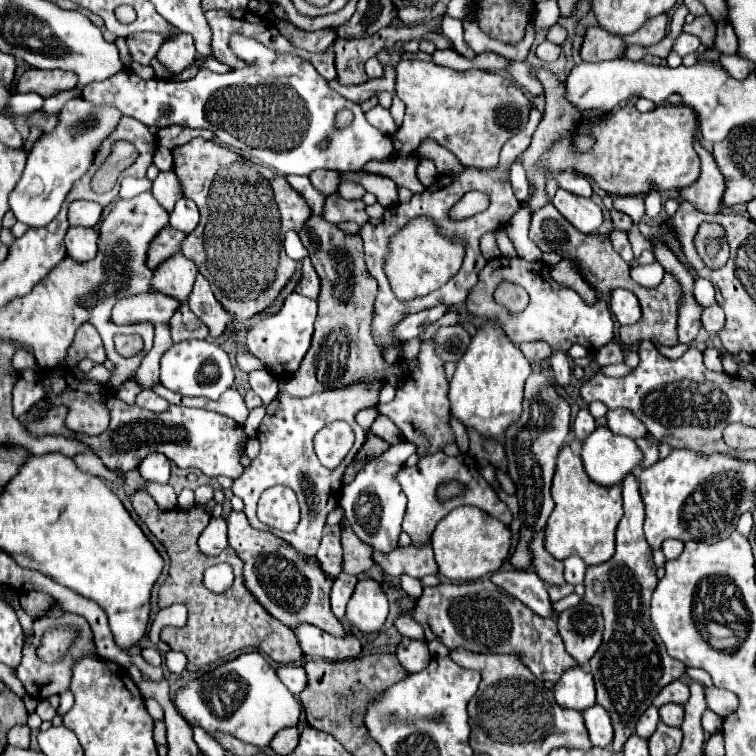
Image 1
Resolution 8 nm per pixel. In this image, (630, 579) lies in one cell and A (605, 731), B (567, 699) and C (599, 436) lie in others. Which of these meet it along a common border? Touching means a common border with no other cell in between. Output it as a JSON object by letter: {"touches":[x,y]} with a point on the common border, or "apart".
{"A":{"touches":[610,721]},"B":{"touches":[593,683]},"C":{"touches":[627,475]}}

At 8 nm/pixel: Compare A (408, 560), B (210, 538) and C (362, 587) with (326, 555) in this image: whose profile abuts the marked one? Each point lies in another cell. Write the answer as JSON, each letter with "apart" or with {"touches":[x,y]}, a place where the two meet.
{"A":"apart","B":"apart","C":"apart"}

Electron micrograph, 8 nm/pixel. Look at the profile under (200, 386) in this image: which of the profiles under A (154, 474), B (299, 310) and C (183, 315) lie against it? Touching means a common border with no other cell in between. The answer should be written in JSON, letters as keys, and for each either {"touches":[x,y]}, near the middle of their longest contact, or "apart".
{"A":"apart","B":"apart","C":{"touches":[191,339]}}

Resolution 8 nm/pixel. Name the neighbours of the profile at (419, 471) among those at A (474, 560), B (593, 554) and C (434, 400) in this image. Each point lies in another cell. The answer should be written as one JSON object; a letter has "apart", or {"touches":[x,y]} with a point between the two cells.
{"A":{"touches":[468,505]},"B":"apart","C":{"touches":[430,454]}}

